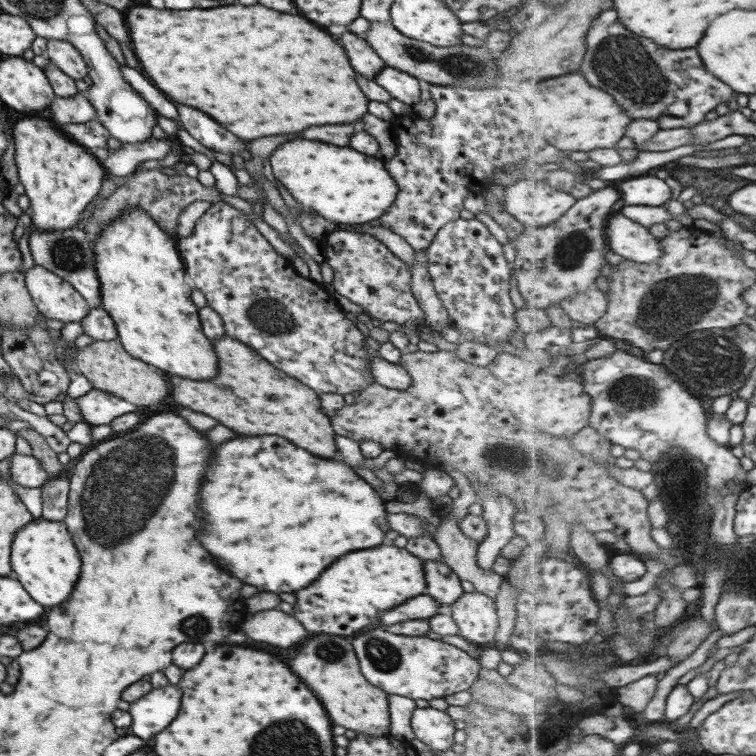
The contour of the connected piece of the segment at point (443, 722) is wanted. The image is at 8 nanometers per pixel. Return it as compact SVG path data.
M429 706L415 707L410 714L410 727L414 737L426 744L431 752L445 752L454 744L453 720L445 711Z

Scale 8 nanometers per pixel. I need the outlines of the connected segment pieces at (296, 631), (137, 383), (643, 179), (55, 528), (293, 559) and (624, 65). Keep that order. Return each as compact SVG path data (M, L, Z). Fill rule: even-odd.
M261 610L241 622L241 632L255 640L279 648L291 646L307 636L303 626L279 610Z
M117 339L97 340L79 348L74 362L78 372L91 383L93 389L108 392L135 406L151 406L167 396L167 382L163 380L163 376L125 352Z
M655 175L628 178L620 187L622 200L629 206L664 206L673 196L671 186Z
M37 517L19 528L11 542L11 570L37 604L49 608L65 602L79 576L79 556L65 523Z
M253 436L253 438L233 438L225 444L217 444L215 452L213 452L213 460L211 466L205 472L205 484L201 484L201 496L199 496L199 506L205 512L203 520L205 520L205 528L201 530L201 536L197 536L197 540L201 540L203 548L217 560L217 564L221 564L221 568L229 570L233 576L237 576L243 584L251 584L257 590L265 590L265 592L295 592L301 590L305 586L309 586L317 574L321 574L321 570L325 570L335 558L353 552L353 550L365 550L365 548L373 548L379 546L385 538L387 532L387 522L385 522L385 508L381 498L373 492L373 488L363 482L358 474L351 472L352 470L343 464L343 461L333 462L333 460L325 460L325 458L317 458L311 456L309 452L289 444L287 440L283 440L281 436Z
M615 10L603 12L592 24L588 34L588 51L583 59L581 72L589 76L591 84L597 84L597 88L605 88L609 94L617 96L621 108L625 108L633 118L656 120L665 130L701 124L709 112L713 112L719 104L727 104L733 94L729 84L717 80L705 70L697 48L667 50L653 44L649 38L635 36L619 22ZM609 38L617 38L619 42L609 44ZM679 100L688 106L689 111L684 117L673 116L669 110Z

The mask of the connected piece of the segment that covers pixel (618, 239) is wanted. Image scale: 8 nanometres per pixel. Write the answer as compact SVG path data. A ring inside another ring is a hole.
M622 213L609 218L606 233L612 252L624 259L652 263L661 258L660 239L649 230L649 227L634 222Z

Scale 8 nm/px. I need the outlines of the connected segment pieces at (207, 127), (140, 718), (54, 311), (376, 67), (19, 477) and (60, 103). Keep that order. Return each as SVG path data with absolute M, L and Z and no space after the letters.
M177 104L177 112L183 130L186 130L201 146L220 154L227 154L229 157L245 150L245 144L239 138L229 134L223 126L219 126L203 112L187 108L183 104Z
M165 686L163 690L155 688L131 702L127 710L131 714L131 732L147 740L163 730L175 718L179 710L179 698L181 692L175 690L175 686Z
M33 265L24 273L24 283L37 310L59 322L79 322L90 309L84 298L62 278Z
M341 32L339 42L349 58L349 64L355 72L359 72L365 78L373 78L381 72L381 68L385 68L384 62L377 56L372 46L356 34L351 32Z
M13 451L8 471L11 481L25 488L40 487L47 480L44 468L32 455L19 455Z
M78 92L65 98L55 96L44 114L57 125L83 123L96 118L92 104Z

